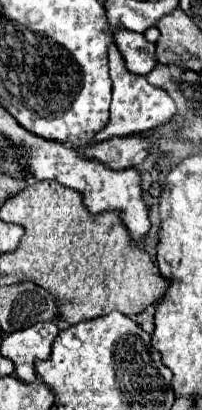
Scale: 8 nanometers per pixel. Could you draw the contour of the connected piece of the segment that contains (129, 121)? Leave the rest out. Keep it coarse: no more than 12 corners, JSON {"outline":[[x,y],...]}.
{"outline":[[108,49],[114,97],[94,141],[160,127],[178,113],[164,89]]}

